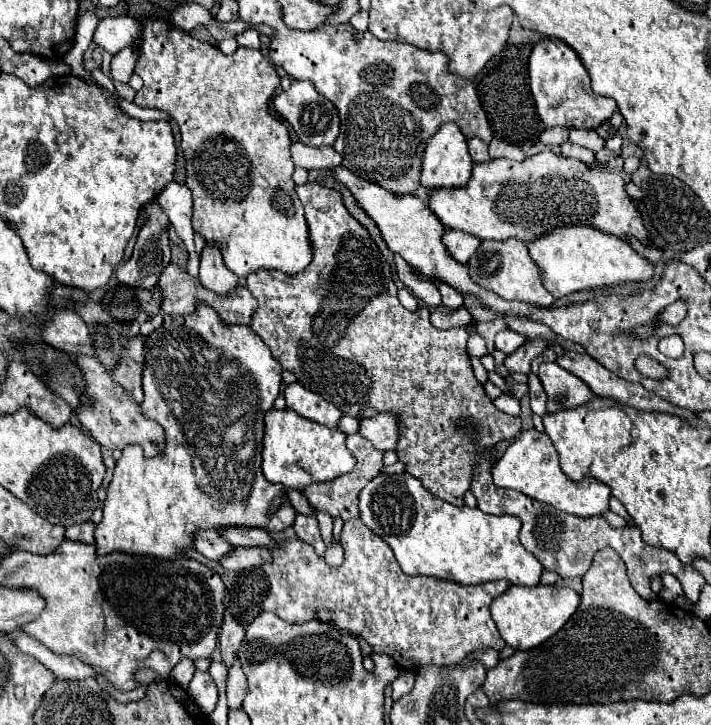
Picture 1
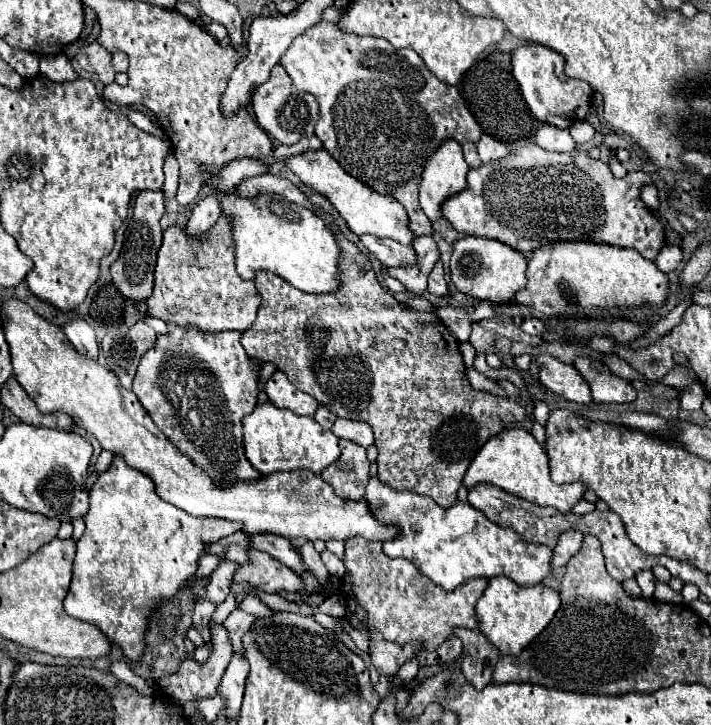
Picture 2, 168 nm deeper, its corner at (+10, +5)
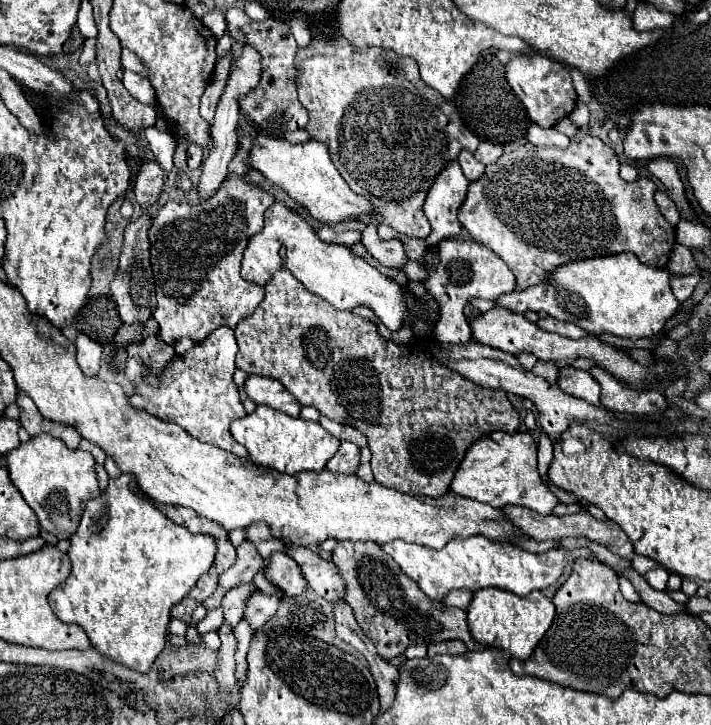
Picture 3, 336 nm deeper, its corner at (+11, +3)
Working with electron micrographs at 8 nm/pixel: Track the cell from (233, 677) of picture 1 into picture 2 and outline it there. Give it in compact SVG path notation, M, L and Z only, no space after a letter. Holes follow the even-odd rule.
M235 609L227 619L225 619L225 629L229 629L229 643L231 643L231 649L233 653L241 653L241 657L245 655L243 651L243 645L241 645L241 637L243 633L249 629L249 625L255 621L253 615L241 611L241 609Z

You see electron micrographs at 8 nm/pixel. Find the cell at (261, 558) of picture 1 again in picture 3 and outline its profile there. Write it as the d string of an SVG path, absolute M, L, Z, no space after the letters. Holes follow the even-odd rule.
M274 553L264 573L266 579L276 583L288 597L298 597L306 589L306 579L298 563L286 553Z

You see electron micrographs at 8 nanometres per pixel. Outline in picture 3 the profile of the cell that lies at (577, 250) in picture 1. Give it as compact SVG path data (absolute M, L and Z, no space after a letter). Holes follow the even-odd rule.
M632 253L568 263L558 267L550 277L550 281L522 293L506 293L498 297L496 305L516 313L546 311L550 317L574 323L590 335L610 333L626 339L658 335L664 329L664 323L680 307L680 301L670 289L670 273L640 263Z

